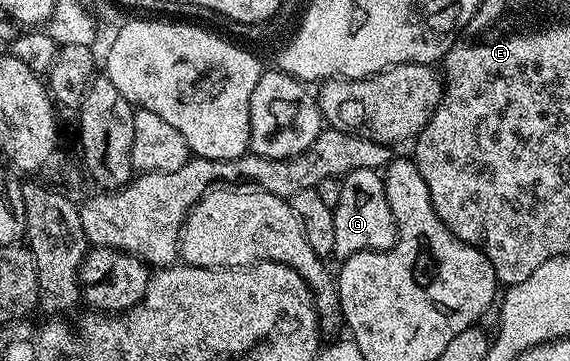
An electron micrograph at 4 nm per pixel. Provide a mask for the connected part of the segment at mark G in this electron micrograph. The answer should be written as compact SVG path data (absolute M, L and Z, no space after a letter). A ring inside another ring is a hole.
M354 169L339 180L339 185L338 201L332 208L332 255L343 261L359 251L389 251L396 243L396 222L390 213L390 201L386 201L383 174L377 169Z

